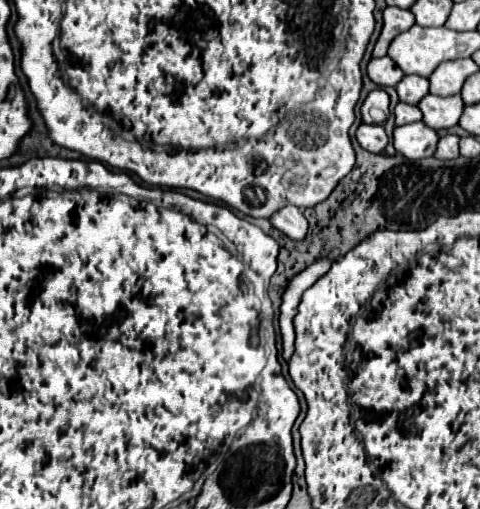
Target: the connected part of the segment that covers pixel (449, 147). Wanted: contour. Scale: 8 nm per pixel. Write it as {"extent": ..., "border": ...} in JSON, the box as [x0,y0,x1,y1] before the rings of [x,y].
{"extent":[435,134,459,160],"border":[[[447,134],[439,140],[437,144],[437,152],[435,152],[435,158],[441,158],[441,160],[451,160],[451,158],[459,158],[459,136],[455,134]]]}

